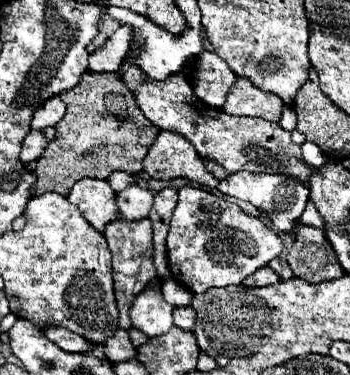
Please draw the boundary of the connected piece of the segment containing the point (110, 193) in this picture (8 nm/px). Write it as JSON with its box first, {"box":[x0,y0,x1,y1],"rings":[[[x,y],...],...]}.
{"box":[67,178,119,234],"rings":[[[81,178],[73,184],[67,200],[75,204],[85,220],[101,234],[105,232],[107,224],[117,220],[119,208],[115,204],[115,190],[109,186],[107,180]]]}

